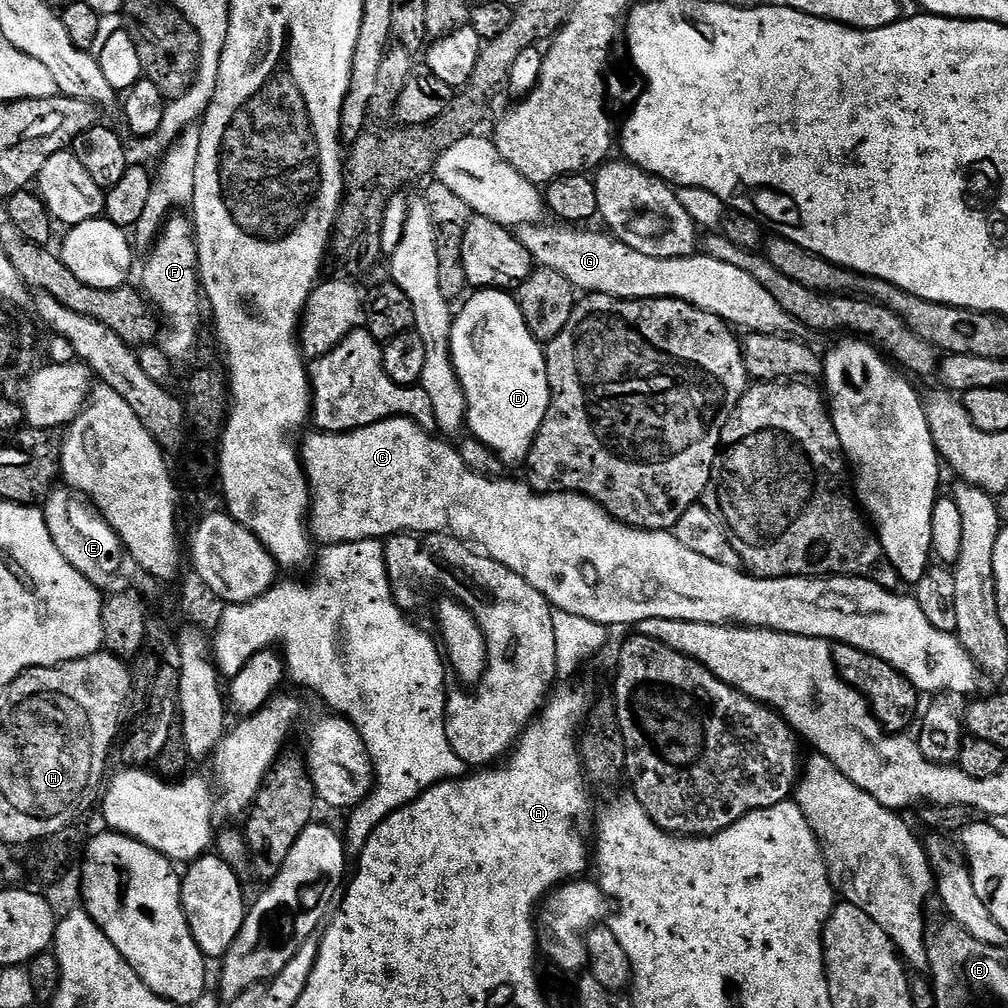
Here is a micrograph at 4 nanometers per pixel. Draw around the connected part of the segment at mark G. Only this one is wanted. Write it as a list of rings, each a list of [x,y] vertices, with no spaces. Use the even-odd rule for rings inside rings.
[[[548,223],[528,224],[519,229],[522,246],[526,246],[539,267],[558,270],[558,274],[562,274],[562,278],[570,281],[581,293],[623,300],[681,300],[722,318],[733,329],[745,328],[743,331],[748,334],[761,332],[774,336],[797,331],[796,319],[774,302],[774,294],[770,294],[758,278],[750,278],[746,270],[738,270],[738,266],[730,266],[730,262],[718,262],[718,258],[707,254],[665,260],[646,258],[646,254],[630,250],[630,246],[603,231],[584,232],[588,230]]]

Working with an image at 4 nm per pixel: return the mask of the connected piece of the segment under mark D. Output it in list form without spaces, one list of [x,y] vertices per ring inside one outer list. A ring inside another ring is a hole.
[[[498,288],[476,290],[471,295],[463,301],[464,309],[455,313],[451,338],[452,365],[468,399],[466,428],[472,431],[471,439],[484,443],[505,466],[523,465],[552,401],[546,348],[528,328],[515,295]]]

